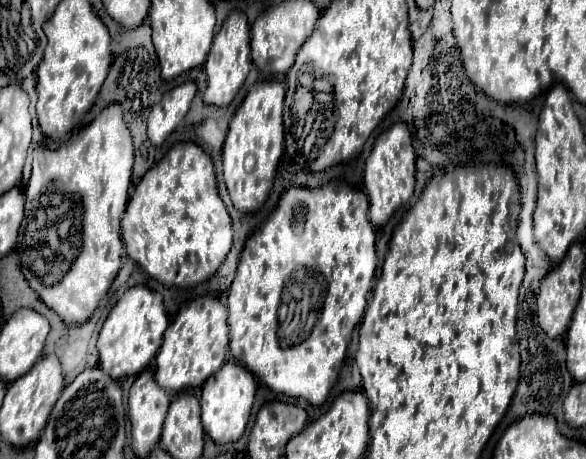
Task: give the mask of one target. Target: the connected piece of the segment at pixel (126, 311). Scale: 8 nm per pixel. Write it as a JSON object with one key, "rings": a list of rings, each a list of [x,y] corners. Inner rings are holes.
{"rings":[[[146,286],[130,288],[122,296],[122,300],[112,308],[100,330],[98,336],[100,368],[112,380],[122,380],[126,376],[140,374],[140,370],[146,370],[154,360],[166,328],[168,328],[168,316],[164,312],[162,296],[158,292],[148,290]]]}

